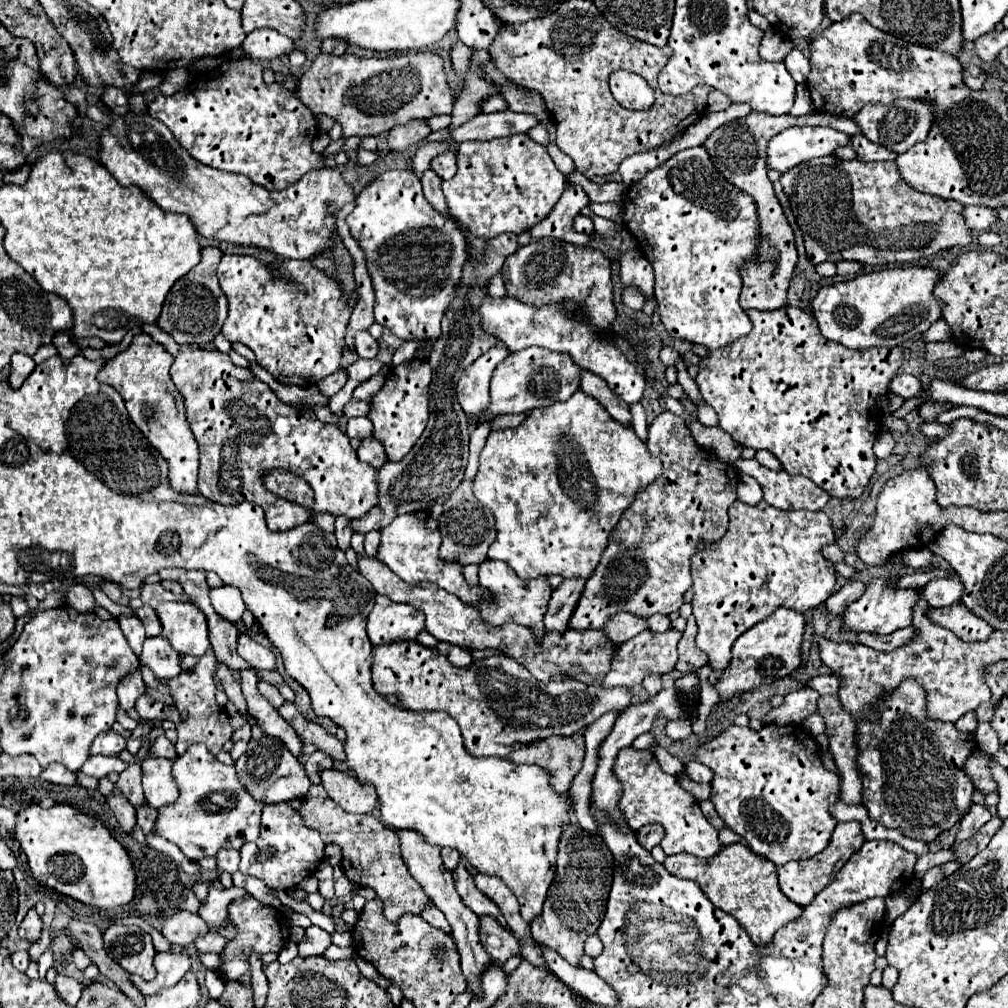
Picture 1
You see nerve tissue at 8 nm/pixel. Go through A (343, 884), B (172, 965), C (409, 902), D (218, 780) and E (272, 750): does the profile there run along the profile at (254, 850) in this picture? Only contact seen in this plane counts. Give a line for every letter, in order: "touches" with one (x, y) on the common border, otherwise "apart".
A: apart
B: apart
C: touches (309, 826)
D: touches (259, 829)
E: touches (275, 802)

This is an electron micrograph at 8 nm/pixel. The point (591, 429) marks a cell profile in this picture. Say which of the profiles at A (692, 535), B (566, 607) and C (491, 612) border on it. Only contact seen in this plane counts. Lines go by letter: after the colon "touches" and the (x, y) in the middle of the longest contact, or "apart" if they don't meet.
A: touches (630, 505)
B: touches (576, 576)
C: touches (514, 571)

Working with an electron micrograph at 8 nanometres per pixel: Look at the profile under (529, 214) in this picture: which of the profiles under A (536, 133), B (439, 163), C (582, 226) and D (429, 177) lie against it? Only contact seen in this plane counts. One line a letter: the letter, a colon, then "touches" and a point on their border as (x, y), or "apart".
A: touches (536, 141)
B: touches (455, 165)
C: apart
D: touches (446, 201)

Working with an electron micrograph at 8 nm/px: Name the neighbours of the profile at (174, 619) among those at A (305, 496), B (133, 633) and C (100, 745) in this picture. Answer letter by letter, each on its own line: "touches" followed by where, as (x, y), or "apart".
A: apart
B: apart
C: apart

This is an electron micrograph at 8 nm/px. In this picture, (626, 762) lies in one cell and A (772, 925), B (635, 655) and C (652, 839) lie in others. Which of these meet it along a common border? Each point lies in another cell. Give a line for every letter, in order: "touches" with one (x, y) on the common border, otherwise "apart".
A: touches (696, 857)
B: apart
C: touches (655, 822)

